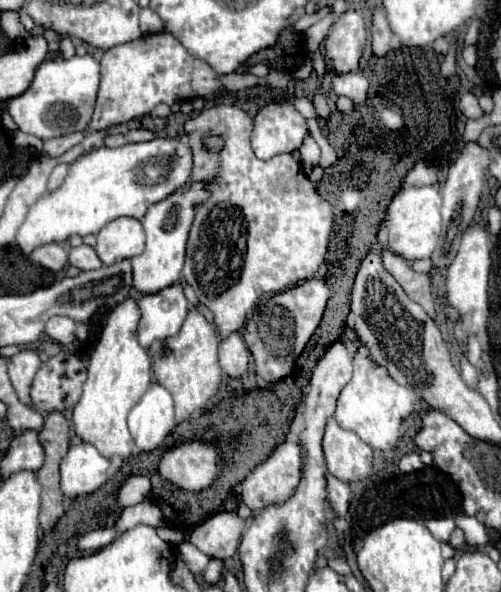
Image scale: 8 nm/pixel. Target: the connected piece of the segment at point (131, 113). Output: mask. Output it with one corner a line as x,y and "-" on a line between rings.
169,32
145,34
133,42
119,44
107,50
101,60
101,88
89,130
105,130
109,126
141,118
161,102
173,104
195,96
213,100
221,90
217,76
219,74
209,64
193,58

